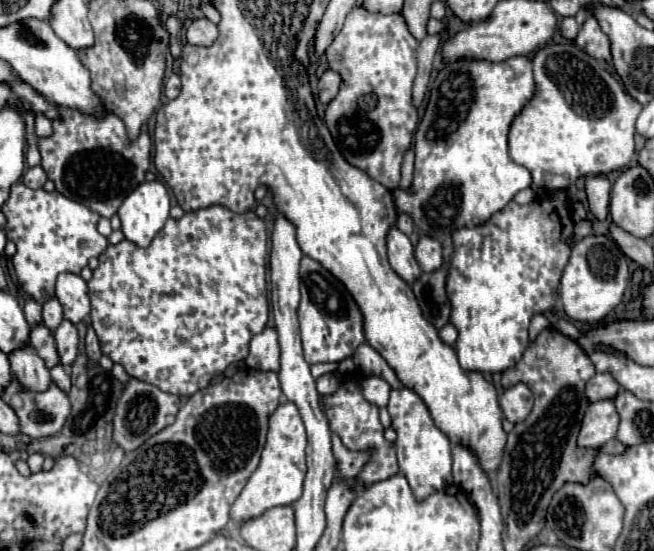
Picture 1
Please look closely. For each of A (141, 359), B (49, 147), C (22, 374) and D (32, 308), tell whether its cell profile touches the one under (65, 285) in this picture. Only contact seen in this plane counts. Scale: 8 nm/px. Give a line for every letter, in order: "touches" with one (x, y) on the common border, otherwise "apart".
A: touches (89, 300)
B: apart
C: apart
D: apart

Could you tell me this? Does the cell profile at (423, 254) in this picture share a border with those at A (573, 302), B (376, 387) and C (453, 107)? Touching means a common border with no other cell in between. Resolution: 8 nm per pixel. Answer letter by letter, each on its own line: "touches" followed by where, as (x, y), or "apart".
A: apart
B: apart
C: touches (430, 236)

